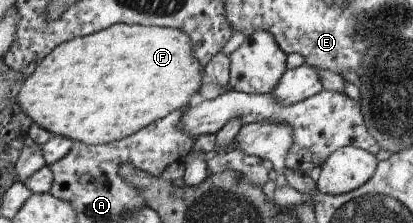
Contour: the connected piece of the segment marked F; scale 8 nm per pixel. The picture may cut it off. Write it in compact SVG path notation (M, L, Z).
M118 23L58 46L26 79L18 94L18 102L28 117L51 135L66 136L90 145L110 144L128 138L199 100L200 88L207 79L205 67L194 50L194 42L184 30Z

